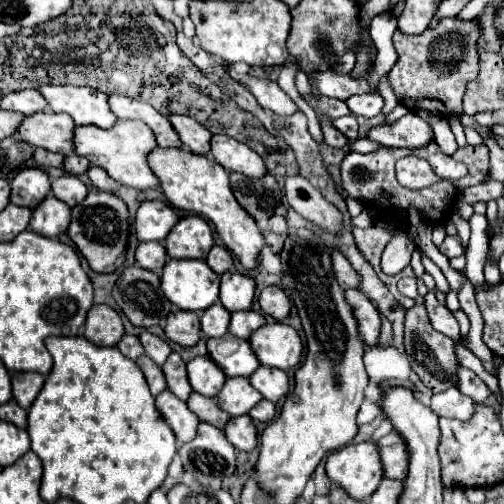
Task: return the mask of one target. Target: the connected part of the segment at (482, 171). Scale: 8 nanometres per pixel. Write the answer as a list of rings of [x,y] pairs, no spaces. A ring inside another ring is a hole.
[[[467,146],[461,148],[457,154],[453,154],[455,160],[467,164],[467,176],[485,176],[489,170],[489,150],[487,146]]]

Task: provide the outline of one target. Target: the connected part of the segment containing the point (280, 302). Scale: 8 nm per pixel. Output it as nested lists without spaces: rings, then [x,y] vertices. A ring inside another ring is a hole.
[[[267,286],[261,296],[259,296],[259,306],[265,314],[273,316],[275,320],[283,320],[289,314],[289,300],[285,296],[285,292],[277,286]]]

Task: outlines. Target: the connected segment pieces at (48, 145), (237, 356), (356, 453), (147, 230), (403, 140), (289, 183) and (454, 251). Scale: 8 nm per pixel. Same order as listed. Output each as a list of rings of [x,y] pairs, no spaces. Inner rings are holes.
[[[37,112],[25,116],[17,130],[17,138],[31,146],[39,146],[63,156],[75,152],[75,122],[67,114]]]
[[[225,334],[217,340],[207,340],[209,358],[225,372],[225,376],[251,376],[259,368],[259,360],[247,340]]]
[[[371,440],[359,442],[359,444],[347,444],[347,446],[331,452],[325,468],[327,468],[327,476],[333,482],[337,482],[343,490],[347,490],[347,494],[355,500],[369,498],[377,490],[379,482],[383,480],[383,462],[379,460],[379,446]]]
[[[161,200],[143,202],[135,216],[135,230],[139,242],[163,242],[173,224],[179,220],[177,212]]]
[[[411,112],[393,124],[371,128],[367,138],[391,148],[419,148],[433,140],[433,130],[423,118]]]
[[[299,174],[287,176],[285,180],[285,196],[289,206],[299,212],[303,218],[327,228],[331,234],[339,234],[343,226],[341,212],[323,198],[323,194],[311,186],[309,180],[305,180]]]
[[[447,236],[443,240],[443,244],[439,246],[439,252],[445,254],[447,258],[453,258],[453,256],[461,256],[463,254],[463,246],[461,246],[461,242],[459,242],[457,236]]]

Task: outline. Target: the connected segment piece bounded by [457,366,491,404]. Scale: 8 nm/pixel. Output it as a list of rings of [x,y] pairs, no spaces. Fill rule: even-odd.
[[[459,366],[459,386],[457,386],[463,394],[467,394],[469,398],[473,398],[477,404],[483,404],[489,398],[489,388],[485,386],[485,382],[471,370]]]

